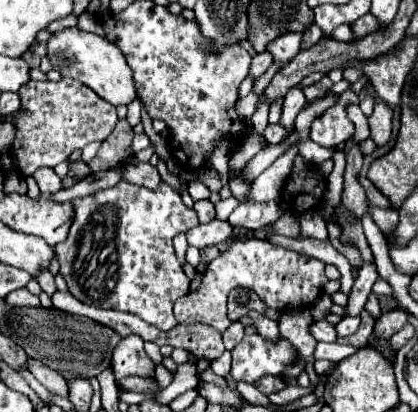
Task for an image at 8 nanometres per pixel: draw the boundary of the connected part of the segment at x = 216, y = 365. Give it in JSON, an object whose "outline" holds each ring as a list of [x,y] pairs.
{"outline":[[[226,350],[218,360],[214,360],[212,362],[212,370],[216,372],[216,374],[220,374],[220,376],[226,376],[228,372],[230,372],[230,360],[232,360],[232,354],[230,354],[230,350]]]}

